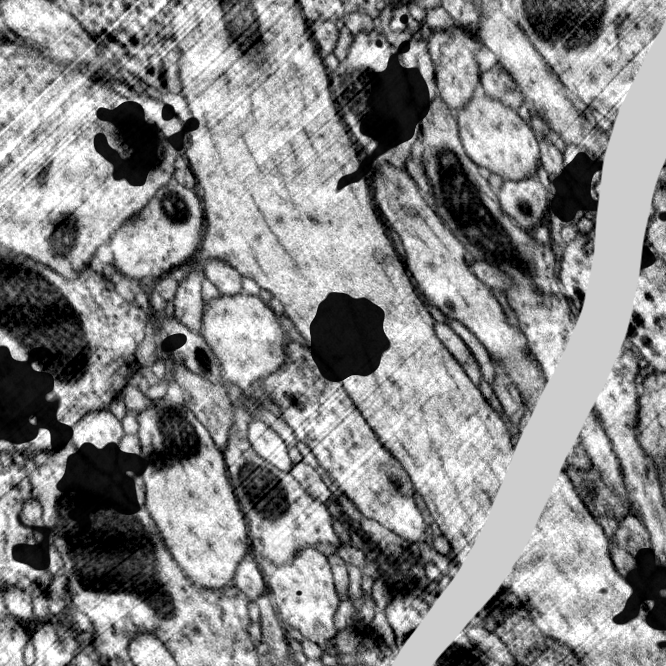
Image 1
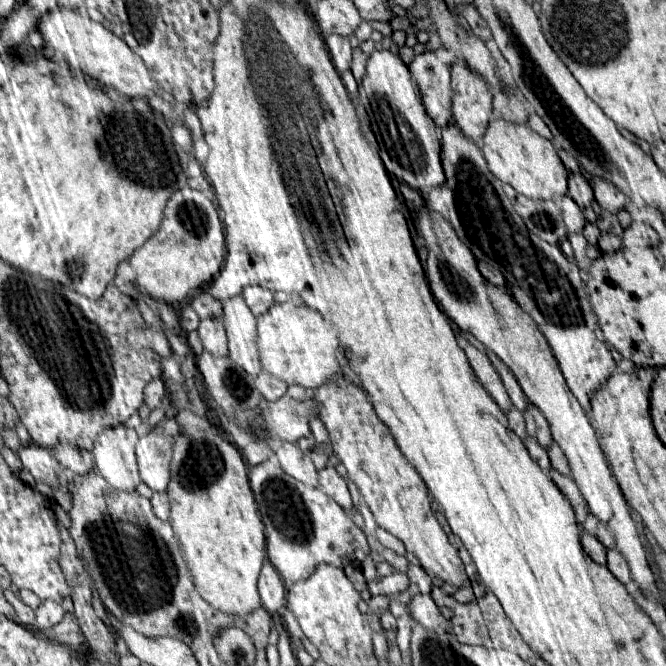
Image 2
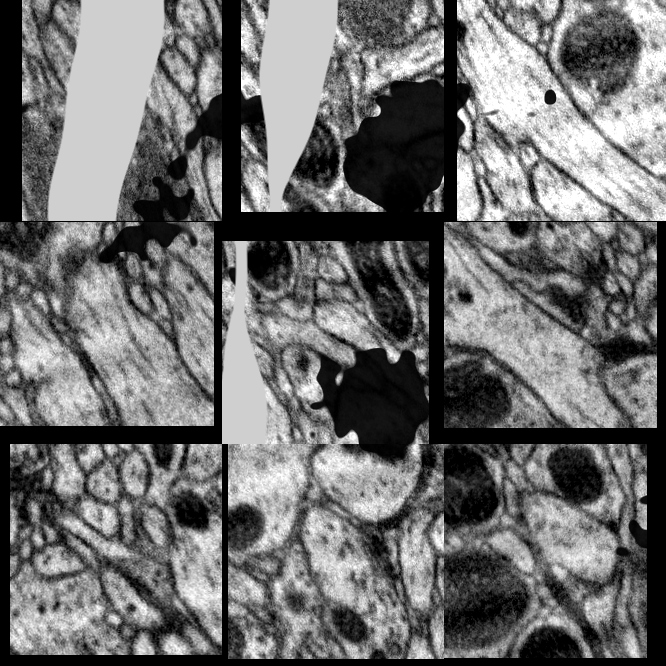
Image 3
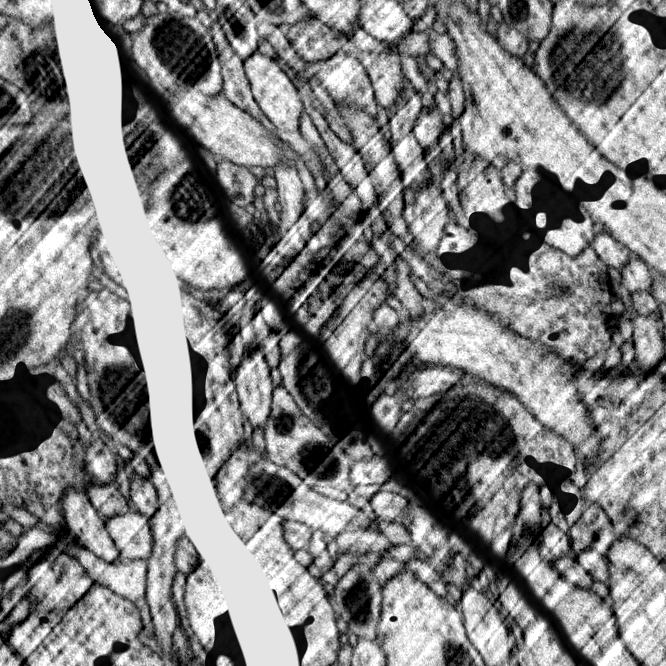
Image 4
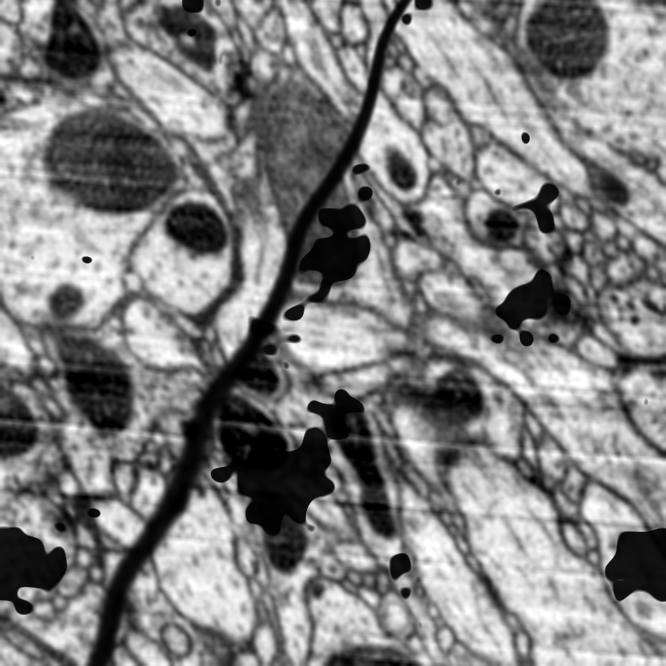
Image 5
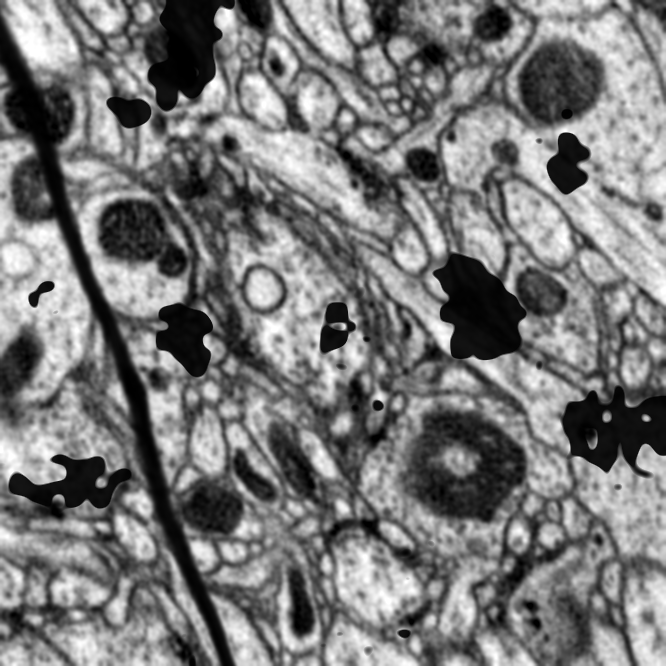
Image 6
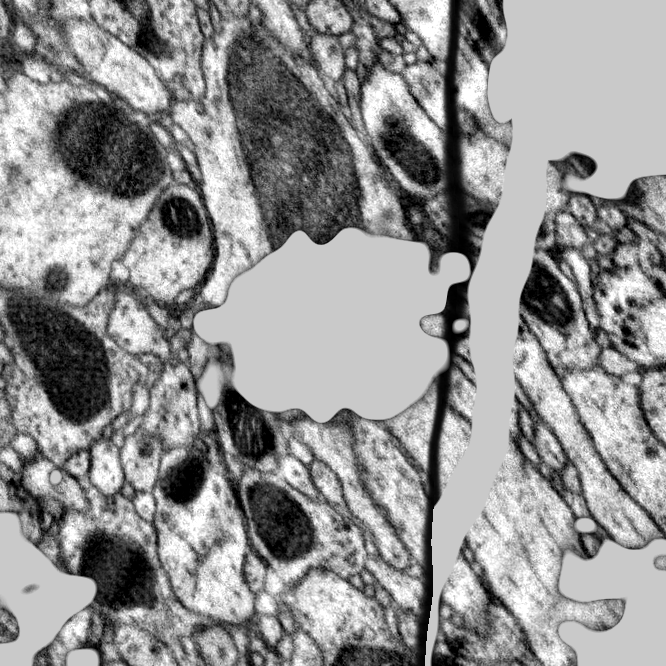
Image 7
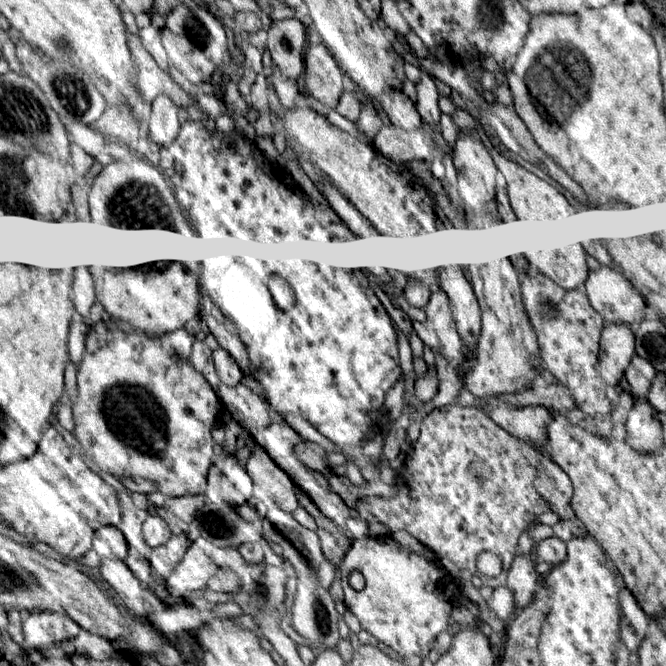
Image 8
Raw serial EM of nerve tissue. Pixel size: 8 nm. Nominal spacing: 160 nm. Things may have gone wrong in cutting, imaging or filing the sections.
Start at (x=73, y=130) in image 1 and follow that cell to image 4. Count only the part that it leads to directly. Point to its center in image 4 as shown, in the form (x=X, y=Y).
(x=20, y=204)

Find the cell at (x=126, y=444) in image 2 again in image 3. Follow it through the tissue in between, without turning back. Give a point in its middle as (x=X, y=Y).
(x=102, y=481)

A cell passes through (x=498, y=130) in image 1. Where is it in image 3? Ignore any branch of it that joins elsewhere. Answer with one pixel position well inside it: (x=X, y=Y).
(x=564, y=200)

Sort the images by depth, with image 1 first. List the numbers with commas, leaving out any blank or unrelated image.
1, 2, 7, 5, 3, 4, 6, 8

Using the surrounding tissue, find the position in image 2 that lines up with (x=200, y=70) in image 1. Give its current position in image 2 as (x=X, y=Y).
(x=216, y=77)

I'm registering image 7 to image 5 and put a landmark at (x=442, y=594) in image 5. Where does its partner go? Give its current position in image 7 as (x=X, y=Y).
(x=447, y=600)

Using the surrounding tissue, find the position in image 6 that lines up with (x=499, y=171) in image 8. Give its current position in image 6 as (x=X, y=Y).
(x=494, y=190)

